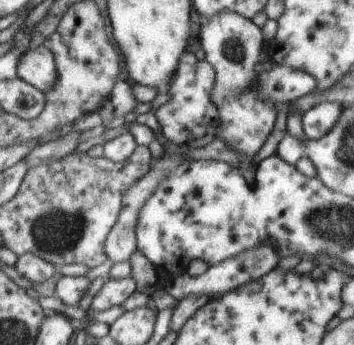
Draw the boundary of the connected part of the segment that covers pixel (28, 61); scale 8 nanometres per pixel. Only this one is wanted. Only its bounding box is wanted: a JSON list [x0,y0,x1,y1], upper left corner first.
[18,43,58,93]

